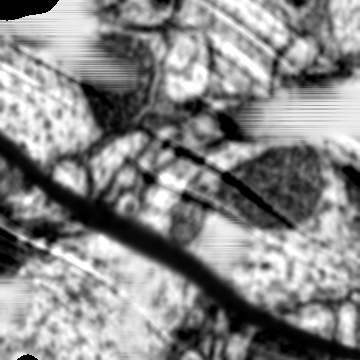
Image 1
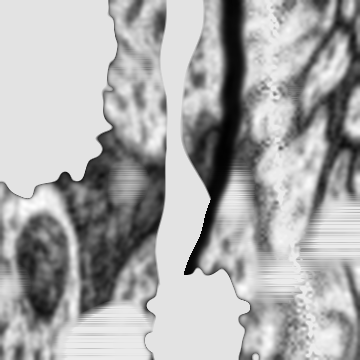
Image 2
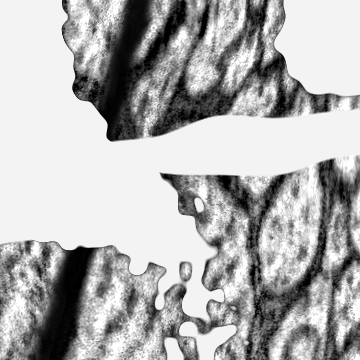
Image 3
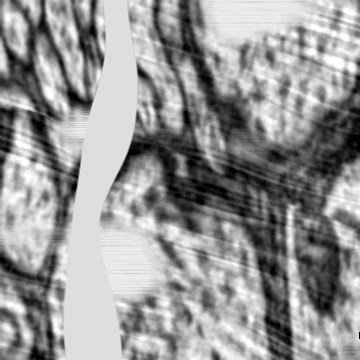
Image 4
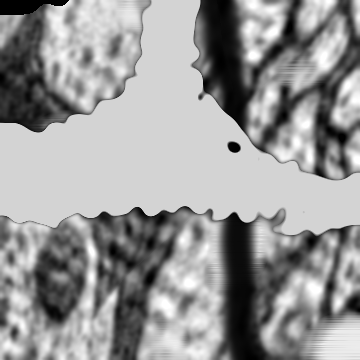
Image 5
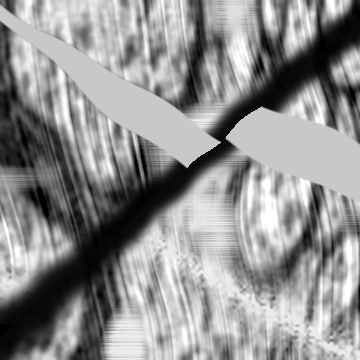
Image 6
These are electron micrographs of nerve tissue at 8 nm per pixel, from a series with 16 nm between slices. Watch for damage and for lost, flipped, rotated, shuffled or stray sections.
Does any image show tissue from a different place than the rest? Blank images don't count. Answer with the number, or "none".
1

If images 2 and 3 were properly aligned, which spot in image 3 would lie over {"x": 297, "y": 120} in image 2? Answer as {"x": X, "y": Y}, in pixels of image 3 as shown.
{"x": 280, "y": 102}

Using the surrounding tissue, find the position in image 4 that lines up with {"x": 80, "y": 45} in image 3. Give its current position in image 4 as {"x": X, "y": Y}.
{"x": 346, "y": 59}

